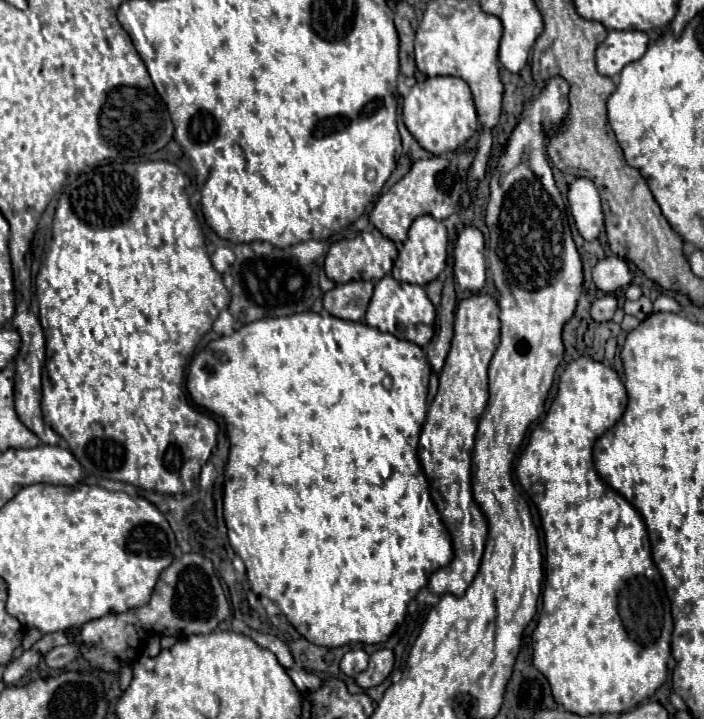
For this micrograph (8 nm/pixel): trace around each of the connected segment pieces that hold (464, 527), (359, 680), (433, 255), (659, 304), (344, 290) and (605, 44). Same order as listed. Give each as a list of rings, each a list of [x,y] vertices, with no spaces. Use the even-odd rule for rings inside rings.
[[[487,294],[459,302],[455,310],[455,336],[445,366],[439,372],[439,392],[433,398],[419,439],[419,459],[429,481],[431,498],[451,534],[453,560],[429,578],[429,592],[463,596],[473,582],[487,538],[487,520],[471,496],[471,452],[479,416],[489,399],[488,366],[499,344],[499,306]]]
[[[387,648],[377,650],[377,652],[371,654],[367,670],[355,676],[355,684],[363,690],[373,688],[373,686],[381,684],[389,676],[391,670],[393,670],[393,652],[387,650]]]
[[[419,216],[417,220],[413,220],[409,228],[409,238],[398,252],[391,275],[399,282],[409,282],[409,284],[419,284],[419,286],[429,284],[445,268],[447,242],[449,242],[449,236],[447,236],[447,228],[443,226],[443,222],[433,220],[433,216]]]
[[[661,294],[661,296],[655,300],[655,310],[657,310],[657,312],[679,312],[681,308],[679,308],[679,304],[677,304],[671,296]]]
[[[365,280],[347,282],[347,284],[335,286],[333,290],[325,292],[323,308],[331,316],[357,322],[357,320],[363,320],[371,296],[373,296],[371,282],[365,282]]]
[[[609,30],[597,48],[597,70],[603,76],[617,76],[625,64],[639,60],[649,44],[649,36],[639,30]]]

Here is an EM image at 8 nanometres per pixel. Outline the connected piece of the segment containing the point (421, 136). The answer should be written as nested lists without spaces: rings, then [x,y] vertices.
[[[435,76],[417,82],[403,100],[403,122],[419,146],[435,156],[441,152],[455,152],[479,128],[471,90],[461,78],[453,76]]]

